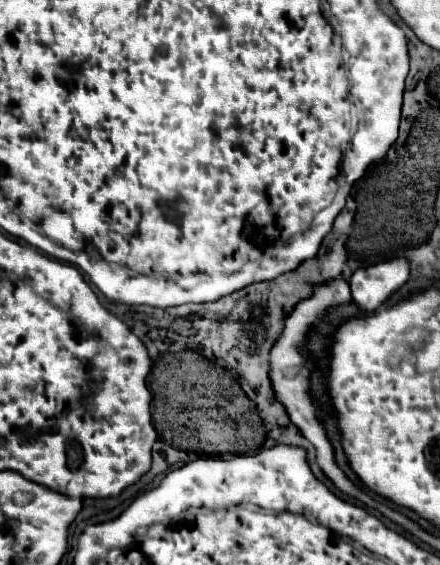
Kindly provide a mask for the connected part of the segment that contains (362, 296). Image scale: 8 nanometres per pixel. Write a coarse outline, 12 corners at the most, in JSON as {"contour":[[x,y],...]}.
{"contour":[[395,256],[351,278],[353,302],[373,312],[409,280]]}

